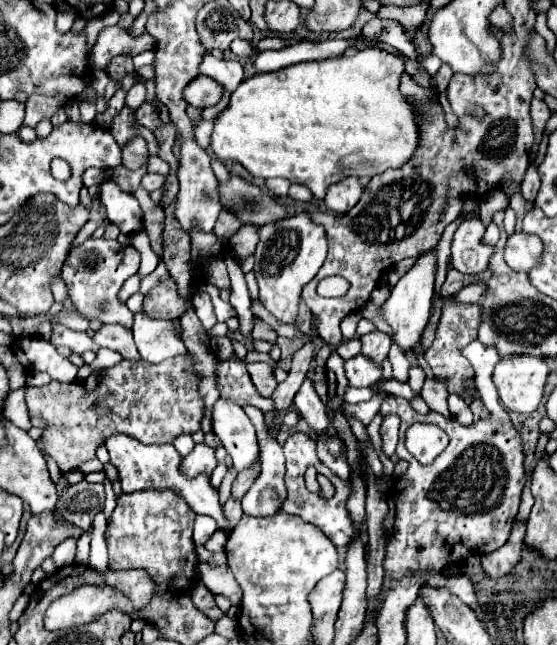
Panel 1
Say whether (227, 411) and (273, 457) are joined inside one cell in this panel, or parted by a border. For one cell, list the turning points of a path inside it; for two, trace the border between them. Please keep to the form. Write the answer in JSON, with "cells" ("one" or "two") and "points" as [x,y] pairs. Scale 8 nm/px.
{"cells":"two","points":[[243,406],[246,415],[248,415],[250,421],[252,421],[252,423],[254,424],[257,433],[257,438],[259,441],[259,458]]}

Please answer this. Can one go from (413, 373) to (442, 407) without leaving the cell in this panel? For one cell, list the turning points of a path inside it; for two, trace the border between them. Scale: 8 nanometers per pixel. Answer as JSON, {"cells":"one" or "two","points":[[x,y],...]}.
{"cells":"two","points":[[419,367],[421,367],[424,370],[424,373],[426,375],[424,387],[422,387],[421,393],[419,395]]}

